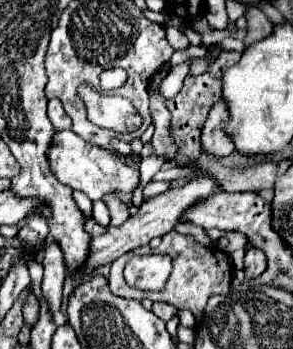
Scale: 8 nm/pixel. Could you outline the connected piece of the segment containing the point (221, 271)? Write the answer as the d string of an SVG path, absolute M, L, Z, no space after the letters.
M176 230L162 236L162 242L160 242L160 254L168 254L172 258L172 272L170 272L168 282L164 284L164 288L158 290L158 292L142 292L142 290L134 288L134 286L128 286L124 276L122 276L124 264L136 254L152 254L152 252L158 252L158 248L152 250L150 246L144 246L142 250L134 250L134 252L124 254L118 260L114 260L112 268L110 268L110 276L108 276L110 292L116 294L116 296L122 296L122 298L130 298L130 300L150 298L152 302L166 302L166 304L176 306L178 310L188 308L196 318L202 316L202 310L204 310L204 306L206 306L206 302L208 302L208 298L212 294L228 294L230 292L230 284L232 284L230 256L226 252L218 250L218 248L202 246L200 242L196 242L194 236L182 236Z

